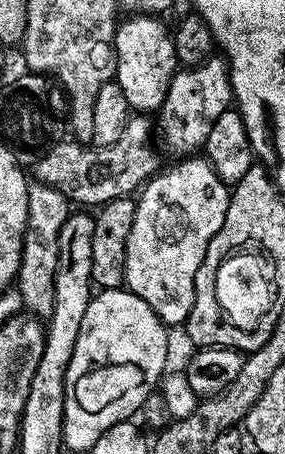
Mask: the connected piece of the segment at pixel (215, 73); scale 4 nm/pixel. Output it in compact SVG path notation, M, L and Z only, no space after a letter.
M213 54L196 68L184 67L176 71L169 86L169 94L160 106L157 119L157 136L175 155L187 158L198 153L209 138L209 130L223 112L232 107L231 73L227 71L227 61L222 55Z

